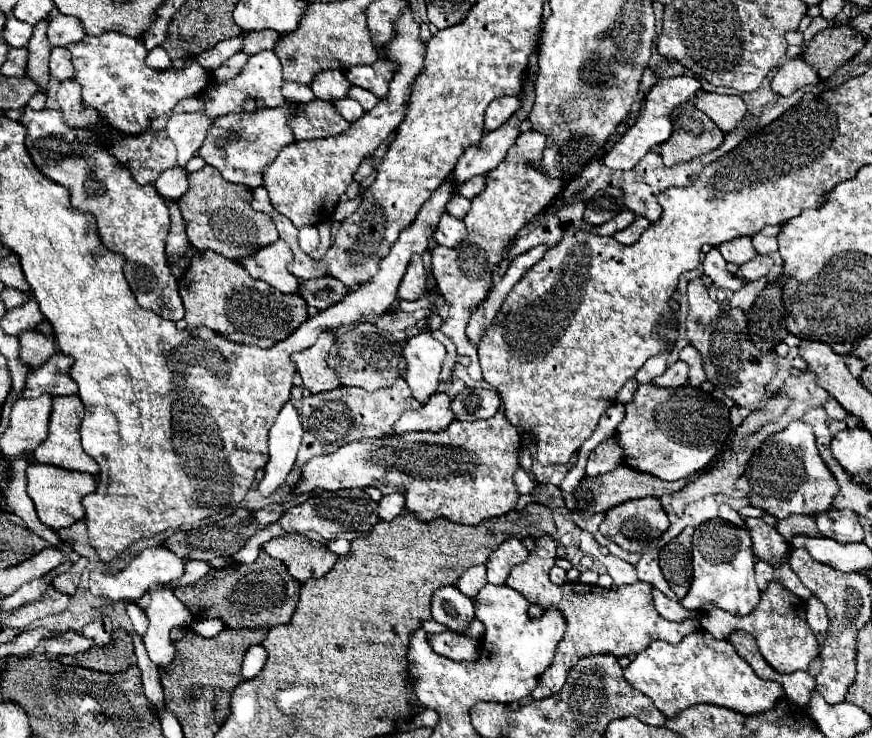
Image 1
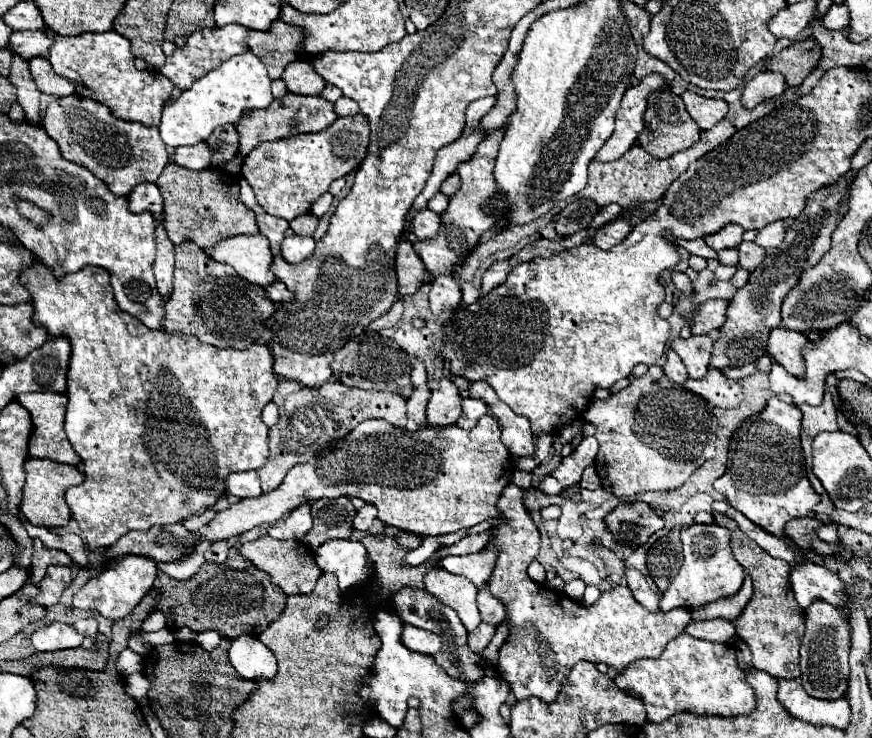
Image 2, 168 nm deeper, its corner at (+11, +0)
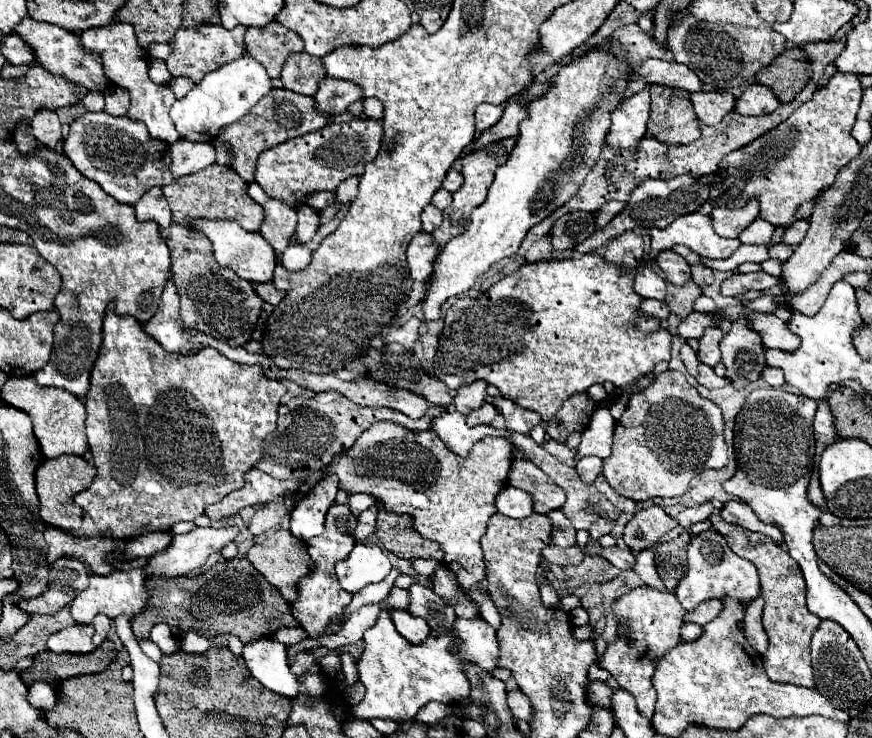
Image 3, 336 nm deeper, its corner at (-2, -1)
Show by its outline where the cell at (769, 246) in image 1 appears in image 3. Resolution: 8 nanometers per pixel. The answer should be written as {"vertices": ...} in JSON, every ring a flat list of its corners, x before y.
{"vertices":[[807,220,793,222,793,226,789,226,789,228,787,228,787,232,785,232,785,236,783,236,783,242,785,242,785,244,791,244,791,246,797,246,797,244,805,238,807,230,809,230]]}

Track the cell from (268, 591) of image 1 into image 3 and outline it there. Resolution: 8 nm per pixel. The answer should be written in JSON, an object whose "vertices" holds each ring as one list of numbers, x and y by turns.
{"vertices":[[247,558,239,560,221,560,211,570,195,578,147,578,151,586,151,600,143,608,143,614,133,618,133,632,137,640,149,638,149,632,155,624,165,622,171,626,177,638,183,638,189,630,199,632,205,638,211,638,219,632,235,634,243,644,267,638,281,628,295,628,295,618,291,616,289,602,271,586,263,576,253,570]]}

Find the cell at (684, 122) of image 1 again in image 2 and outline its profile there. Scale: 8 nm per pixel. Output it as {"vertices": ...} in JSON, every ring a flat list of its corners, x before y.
{"vertices":[[670,87,654,91,648,97,648,109,644,113,644,119,646,119,646,129,640,133,638,141,652,157,658,157,658,159,672,157,674,153,680,153,680,151,692,147,700,139,698,123,692,121,692,117,688,115,688,111,684,107,684,101,676,93,672,93]]}

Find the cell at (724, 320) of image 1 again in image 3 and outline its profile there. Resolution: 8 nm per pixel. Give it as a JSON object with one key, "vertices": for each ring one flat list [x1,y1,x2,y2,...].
{"vertices":[[663,250,657,258,657,264,659,268,665,272,667,280,675,286,681,286,685,284,689,278,691,278,691,272,689,272,689,264,673,250]]}

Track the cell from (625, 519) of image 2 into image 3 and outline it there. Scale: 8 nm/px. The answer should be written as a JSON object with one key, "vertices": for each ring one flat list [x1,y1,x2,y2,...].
{"vertices":[[661,506,639,510,623,530,623,542,633,552,653,548,669,530,677,526,677,520,665,514]]}

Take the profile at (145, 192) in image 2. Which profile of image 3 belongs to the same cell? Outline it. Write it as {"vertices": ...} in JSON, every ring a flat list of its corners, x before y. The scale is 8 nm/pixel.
{"vertices":[[155,186,155,188,147,190,147,194,143,194,143,198,135,204,135,214,137,214,139,222,151,220,151,222,157,222,163,228,171,226,171,222,173,222,167,198,163,196,159,186]]}

